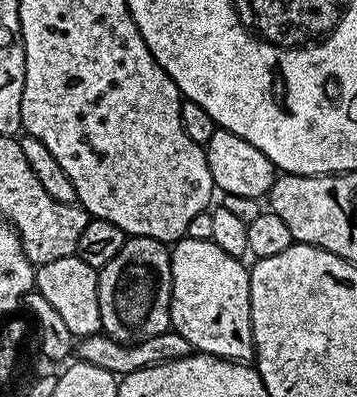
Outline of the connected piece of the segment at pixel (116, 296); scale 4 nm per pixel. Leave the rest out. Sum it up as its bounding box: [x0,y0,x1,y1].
[98,236,172,343]

